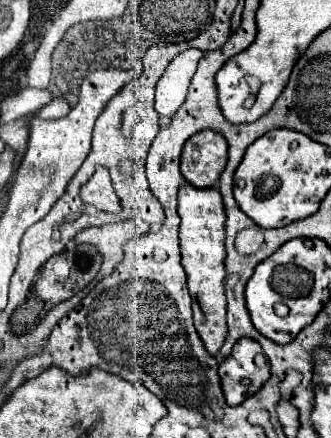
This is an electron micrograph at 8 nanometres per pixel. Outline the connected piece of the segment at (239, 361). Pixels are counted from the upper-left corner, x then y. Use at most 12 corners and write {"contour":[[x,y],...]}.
{"contour":[[245,337],[219,365],[229,405],[243,403],[269,379],[253,363],[261,345]]}

